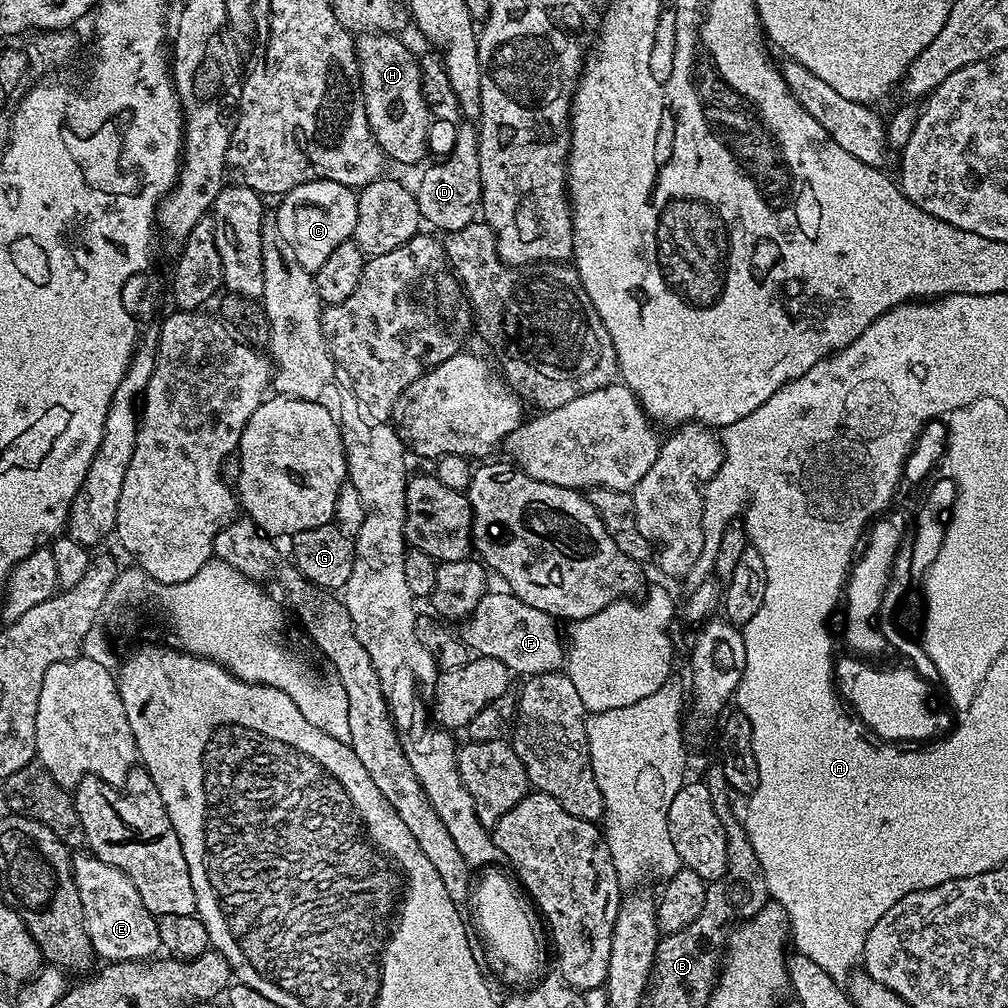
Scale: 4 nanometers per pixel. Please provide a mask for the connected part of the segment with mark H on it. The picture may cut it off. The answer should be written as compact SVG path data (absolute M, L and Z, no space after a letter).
M361 32L355 37L360 85L366 102L366 118L376 145L389 161L416 164L429 155L428 128L434 119L420 89L420 61L391 32Z

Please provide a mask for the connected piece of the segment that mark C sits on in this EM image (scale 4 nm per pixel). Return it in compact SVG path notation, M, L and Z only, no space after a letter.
M329 180L302 182L302 186L294 186L294 190L279 197L277 204L280 205L274 209L276 225L282 238L290 242L294 254L298 254L298 262L302 262L308 272L315 274L342 242L353 239L355 223L358 222L356 198L353 189L342 186L342 182Z

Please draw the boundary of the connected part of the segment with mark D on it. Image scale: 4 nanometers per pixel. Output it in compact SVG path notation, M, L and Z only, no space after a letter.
M470 120L457 125L455 144L448 158L428 167L422 174L415 196L421 219L447 234L475 221L481 198L479 129Z

